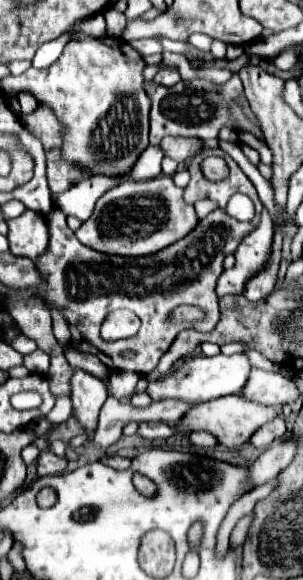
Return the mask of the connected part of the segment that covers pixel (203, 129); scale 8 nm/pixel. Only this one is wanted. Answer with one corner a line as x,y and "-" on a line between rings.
233,76
227,84
219,86
211,80
191,80
191,82
177,82
175,86
159,86
155,82
145,82
145,92
151,100
151,144
159,144
165,136
197,136
197,138
217,138
221,126
229,128
243,128
245,132
259,134
257,126
247,120
241,108
235,106
235,98
241,94
243,86
237,76

